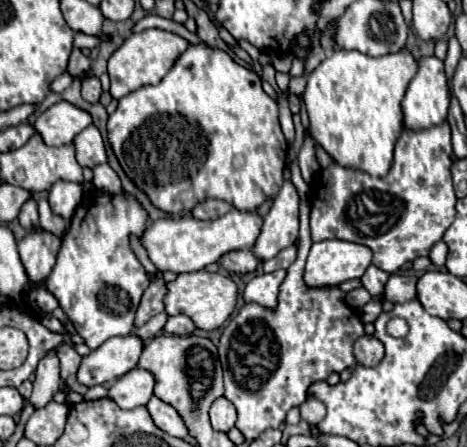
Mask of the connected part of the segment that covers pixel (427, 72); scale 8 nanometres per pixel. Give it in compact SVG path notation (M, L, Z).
M422 57L418 59L418 71L412 77L404 99L402 99L402 123L404 127L412 131L422 131L432 125L440 125L440 121L446 121L450 105L450 93L446 87L446 75L444 75L444 63L438 57Z

